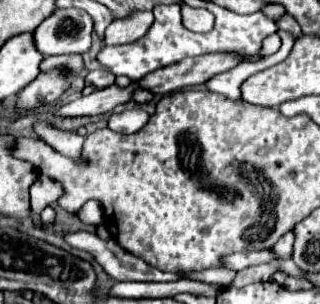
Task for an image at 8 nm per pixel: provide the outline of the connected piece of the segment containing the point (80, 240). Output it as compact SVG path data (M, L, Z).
M77 230L67 232L65 242L73 248L85 250L93 254L93 258L103 266L103 270L119 282L135 280L135 282L168 282L175 281L179 276L149 266L145 260L129 254L125 248L117 246L115 240L101 240L95 232Z

